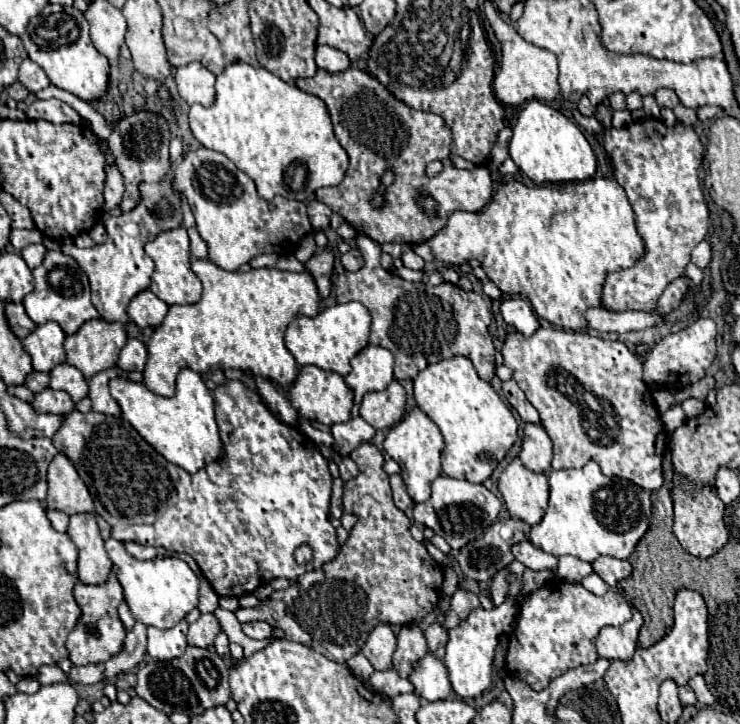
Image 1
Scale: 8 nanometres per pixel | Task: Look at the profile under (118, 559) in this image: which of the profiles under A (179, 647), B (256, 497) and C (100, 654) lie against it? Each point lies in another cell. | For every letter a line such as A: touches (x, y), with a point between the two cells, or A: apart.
A: touches (165, 628)
B: touches (116, 539)
C: touches (120, 583)

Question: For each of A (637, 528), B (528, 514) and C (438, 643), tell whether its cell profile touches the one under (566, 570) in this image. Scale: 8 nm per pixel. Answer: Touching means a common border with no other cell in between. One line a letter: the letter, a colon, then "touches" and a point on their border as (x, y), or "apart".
A: touches (576, 557)
B: apart
C: apart

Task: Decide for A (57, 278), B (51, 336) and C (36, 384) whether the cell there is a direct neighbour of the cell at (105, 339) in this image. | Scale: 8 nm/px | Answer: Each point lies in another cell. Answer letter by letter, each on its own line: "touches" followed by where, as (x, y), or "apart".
A: touches (81, 325)
B: touches (64, 349)
C: apart

